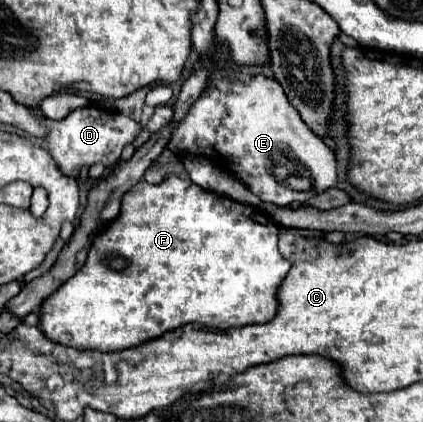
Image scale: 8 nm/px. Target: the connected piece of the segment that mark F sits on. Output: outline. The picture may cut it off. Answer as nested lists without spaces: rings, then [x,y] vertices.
[[[169,176],[161,184],[139,180],[123,196],[121,214],[95,236],[83,268],[45,300],[39,312],[41,330],[53,342],[79,350],[119,352],[191,322],[227,330],[273,320],[279,310],[279,284],[291,268],[277,248],[279,232],[279,226],[257,208],[203,190],[189,178]]]

